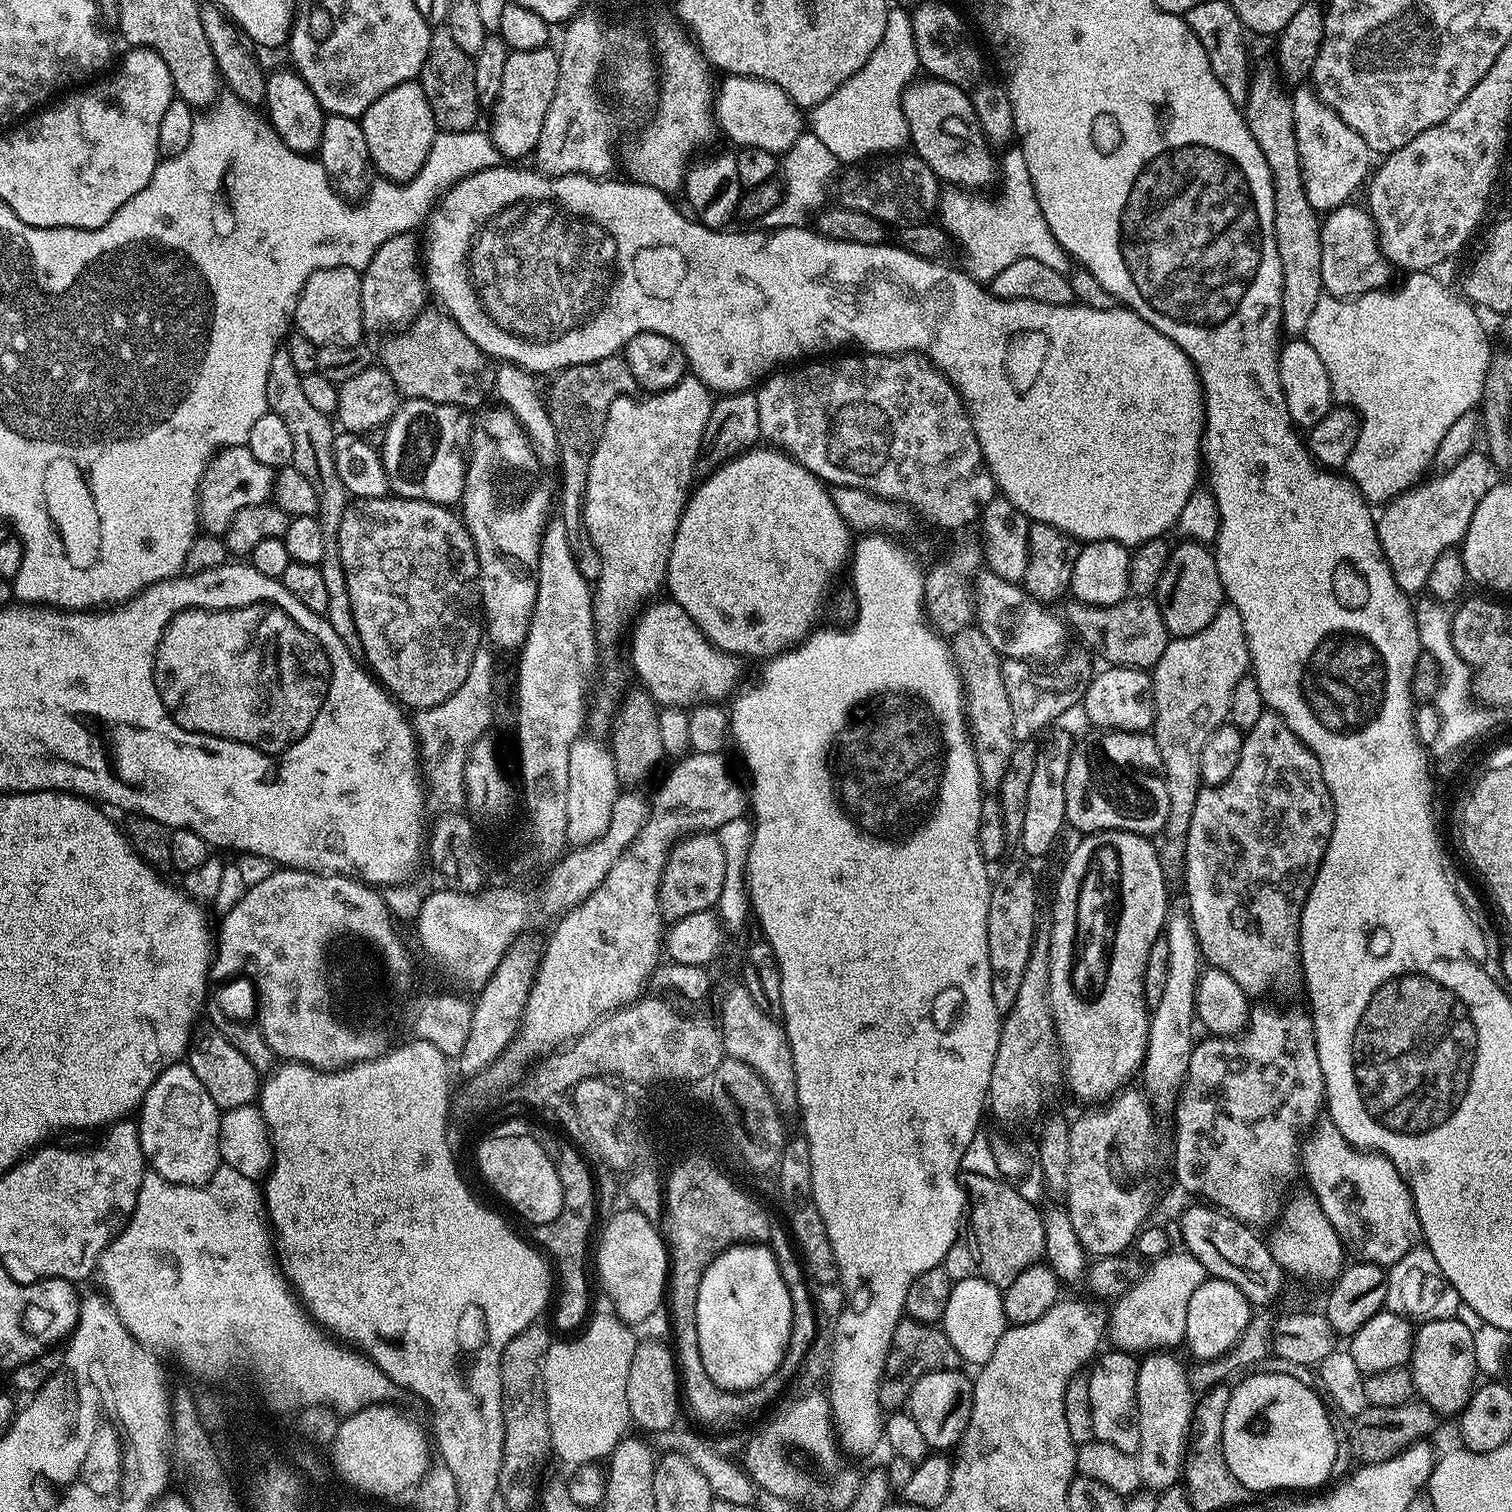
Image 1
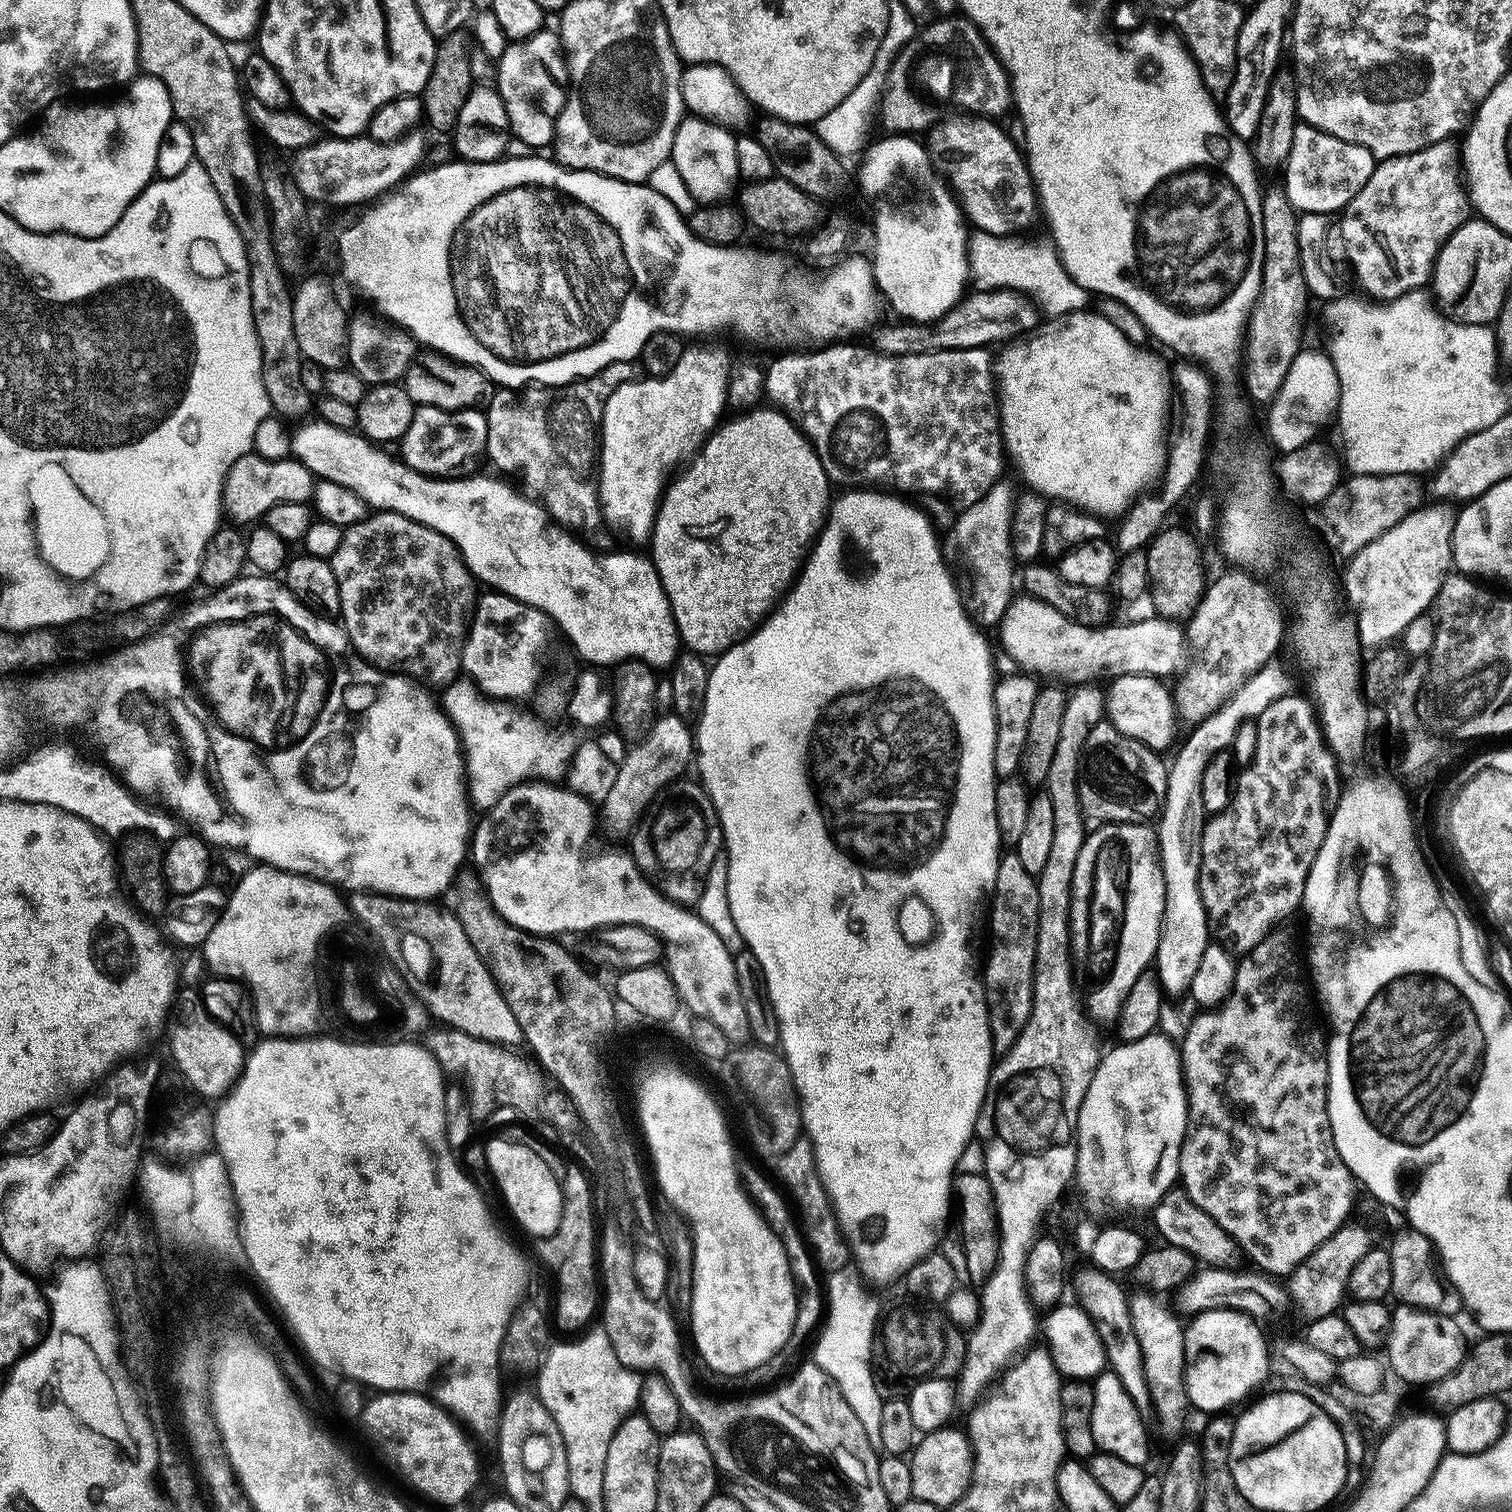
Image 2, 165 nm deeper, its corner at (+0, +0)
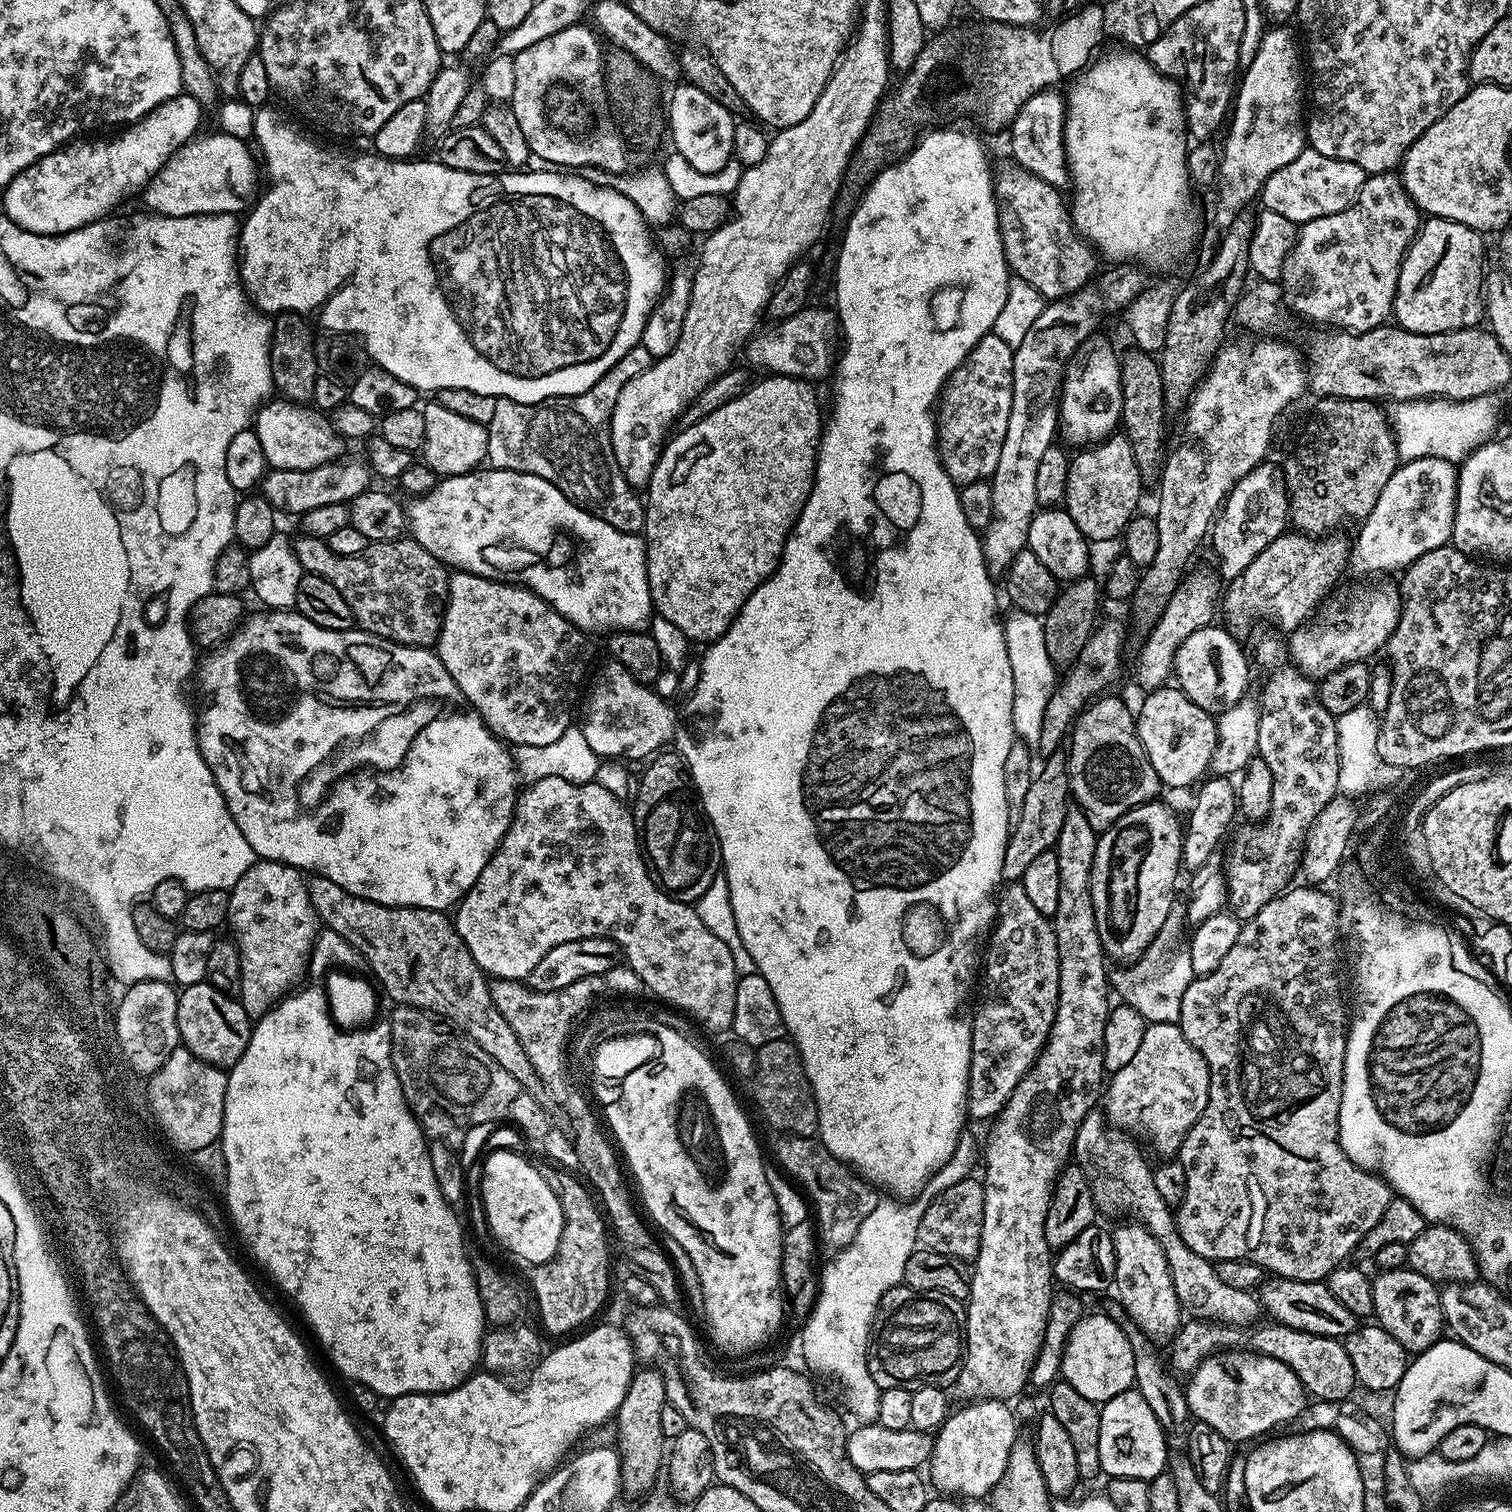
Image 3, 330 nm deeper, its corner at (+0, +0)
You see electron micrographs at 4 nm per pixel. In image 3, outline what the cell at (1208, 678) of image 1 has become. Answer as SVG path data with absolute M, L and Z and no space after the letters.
M1292 530L1276 537L1262 554L1258 554L1258 558L1254 558L1254 562L1250 562L1250 566L1246 566L1246 570L1242 570L1237 580L1227 585L1222 600L1223 611L1225 608L1228 612L1245 612L1252 620L1265 620L1281 628L1284 634L1301 627L1337 587L1335 584L1339 582L1344 567L1350 564L1349 541L1336 535L1315 536Z

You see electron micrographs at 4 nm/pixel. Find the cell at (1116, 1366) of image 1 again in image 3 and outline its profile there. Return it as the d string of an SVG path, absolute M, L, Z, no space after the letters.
M1129 1390L1112 1397L1100 1409L1098 1458L1105 1477L1138 1478L1150 1481L1162 1474L1168 1466L1170 1447L1164 1441L1166 1429L1155 1410L1137 1390Z

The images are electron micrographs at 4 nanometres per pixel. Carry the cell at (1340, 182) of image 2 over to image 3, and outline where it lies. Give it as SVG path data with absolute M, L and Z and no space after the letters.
M1308 146L1289 165L1270 174L1262 189L1262 204L1265 209L1282 214L1299 226L1314 218L1326 218L1330 214L1338 214L1338 210L1350 208L1365 179L1362 166L1354 166L1354 162L1342 162L1338 158L1326 158L1326 154L1318 154L1318 150Z

